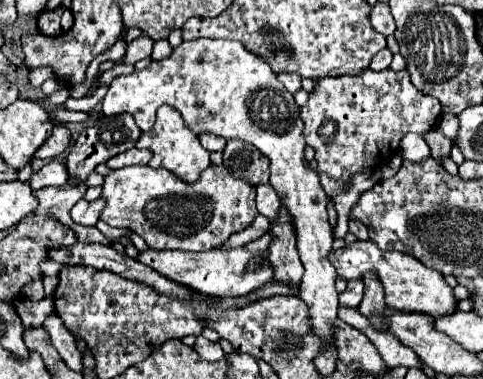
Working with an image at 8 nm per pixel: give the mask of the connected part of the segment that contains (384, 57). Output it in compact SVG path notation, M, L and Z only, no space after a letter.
M383 49L381 53L377 53L377 55L371 59L371 65L369 65L369 67L371 67L373 71L383 71L383 69L387 69L387 67L391 65L391 57L393 57L391 51L389 51L389 49Z

